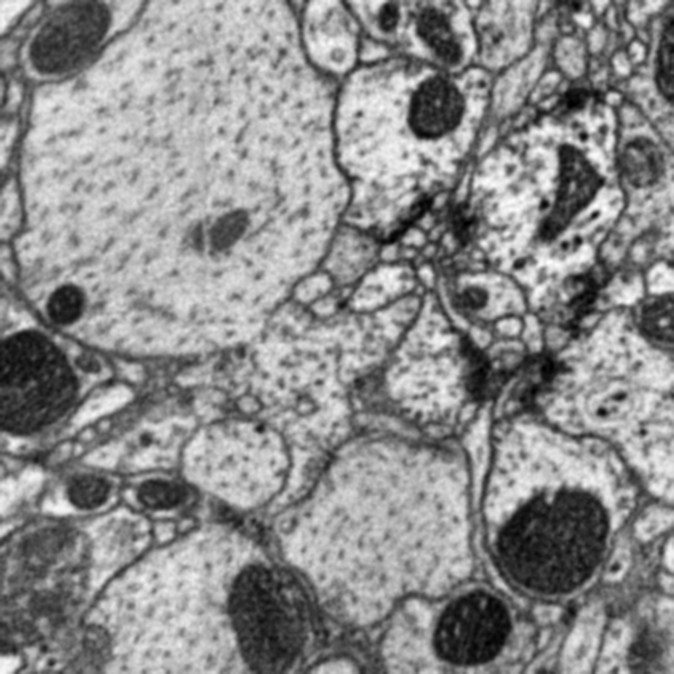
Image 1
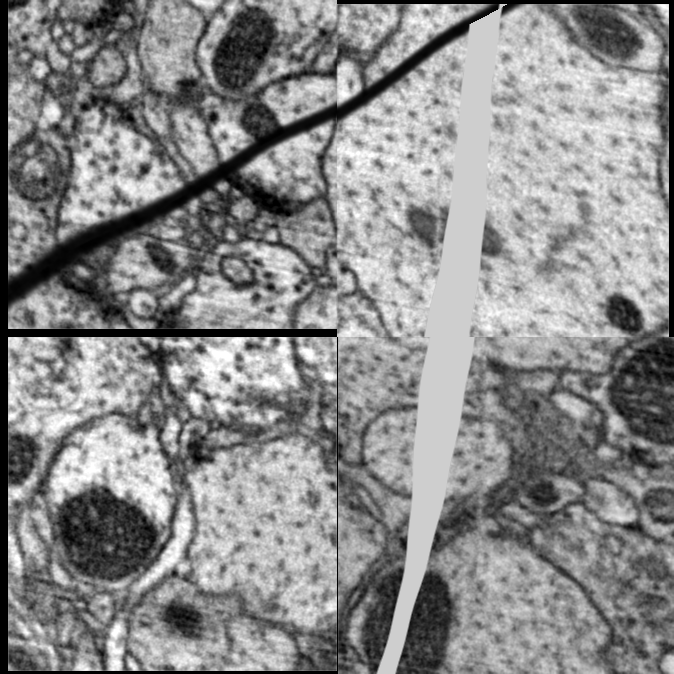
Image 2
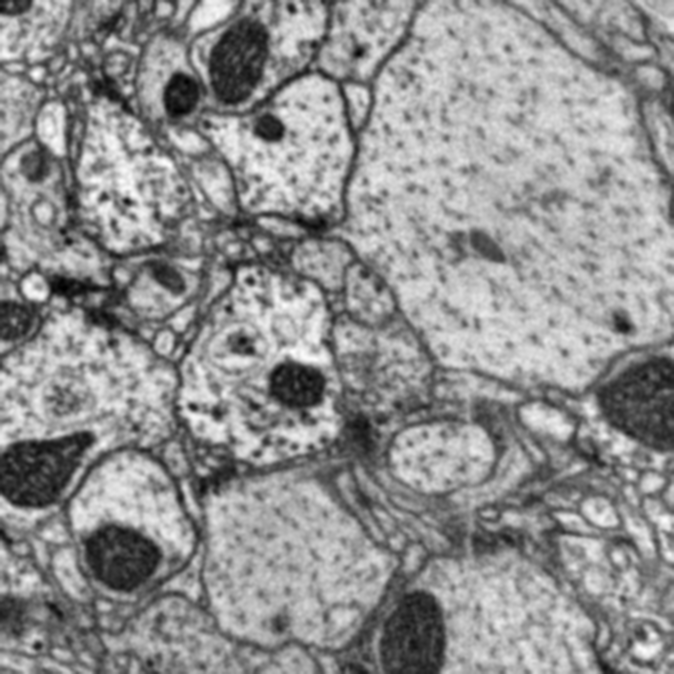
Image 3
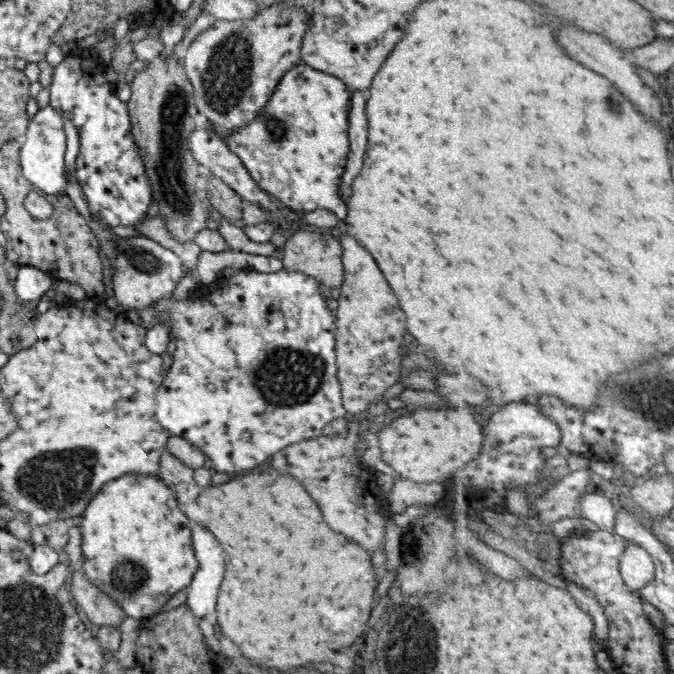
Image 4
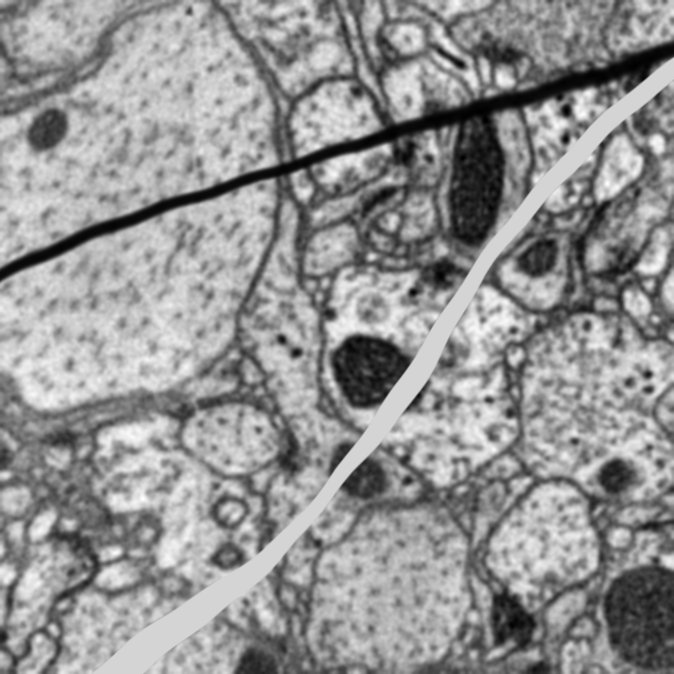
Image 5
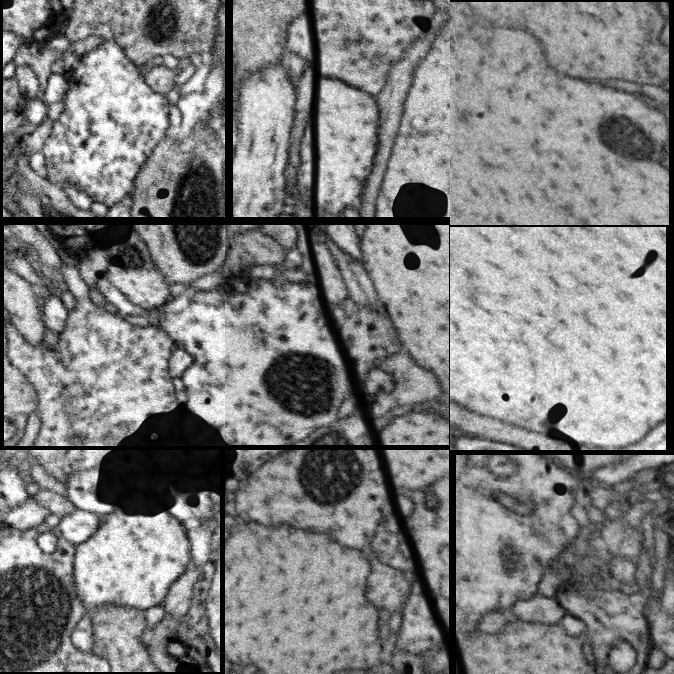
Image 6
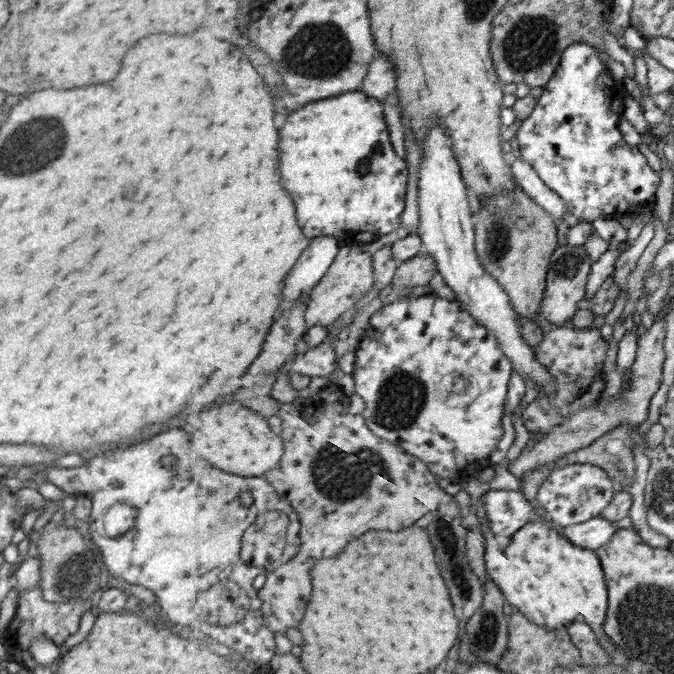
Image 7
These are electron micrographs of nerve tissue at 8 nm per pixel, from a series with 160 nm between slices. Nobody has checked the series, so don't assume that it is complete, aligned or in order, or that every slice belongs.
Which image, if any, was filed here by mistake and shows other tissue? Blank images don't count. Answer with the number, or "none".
none

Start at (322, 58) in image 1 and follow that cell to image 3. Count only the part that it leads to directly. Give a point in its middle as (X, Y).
(357, 95)

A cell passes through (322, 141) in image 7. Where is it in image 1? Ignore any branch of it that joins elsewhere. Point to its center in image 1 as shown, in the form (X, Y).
(403, 128)

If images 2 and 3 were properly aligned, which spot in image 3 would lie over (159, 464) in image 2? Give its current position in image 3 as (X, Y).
(174, 480)

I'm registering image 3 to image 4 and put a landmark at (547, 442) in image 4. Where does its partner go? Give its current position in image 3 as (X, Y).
(555, 451)

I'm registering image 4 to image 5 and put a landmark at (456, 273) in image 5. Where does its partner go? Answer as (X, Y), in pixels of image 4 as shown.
(200, 278)

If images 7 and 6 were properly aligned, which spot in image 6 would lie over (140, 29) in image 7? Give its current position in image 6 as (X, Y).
(528, 27)

